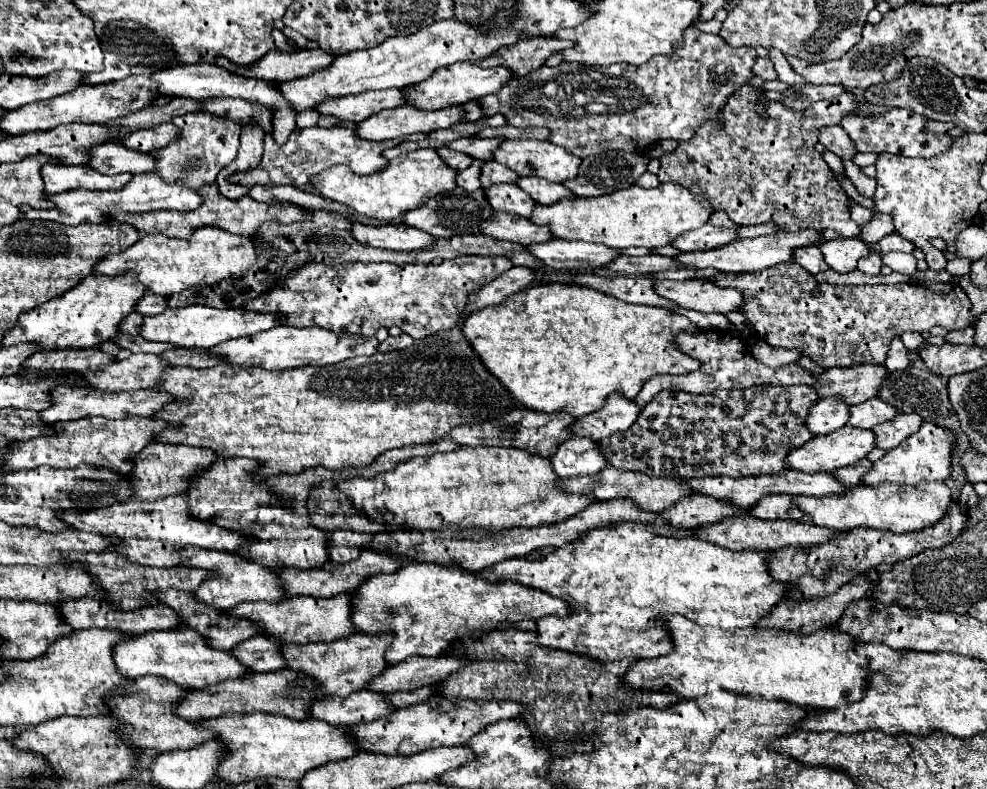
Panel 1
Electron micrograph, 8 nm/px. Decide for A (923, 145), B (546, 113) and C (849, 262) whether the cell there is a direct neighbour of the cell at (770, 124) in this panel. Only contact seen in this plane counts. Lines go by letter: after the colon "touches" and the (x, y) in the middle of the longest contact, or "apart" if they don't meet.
A: touches (855, 116)
B: touches (714, 119)
C: touches (842, 237)

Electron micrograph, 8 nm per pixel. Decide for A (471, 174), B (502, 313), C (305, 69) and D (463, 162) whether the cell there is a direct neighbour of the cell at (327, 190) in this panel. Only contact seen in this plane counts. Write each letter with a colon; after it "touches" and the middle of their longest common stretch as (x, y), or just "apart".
A: touches (456, 179)
B: apart
C: apart
D: touches (445, 161)

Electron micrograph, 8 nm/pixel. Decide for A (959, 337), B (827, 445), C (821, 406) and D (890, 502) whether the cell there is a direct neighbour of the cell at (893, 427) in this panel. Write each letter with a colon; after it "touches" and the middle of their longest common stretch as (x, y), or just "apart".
A: apart
B: touches (875, 436)
C: apart
D: apart

